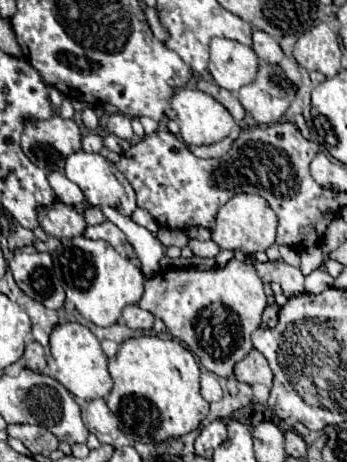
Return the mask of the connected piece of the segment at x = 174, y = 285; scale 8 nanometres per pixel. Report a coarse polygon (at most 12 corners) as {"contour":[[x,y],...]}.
{"contour":[[242,260],[174,268],[138,302],[202,366],[234,376],[266,308]]}

